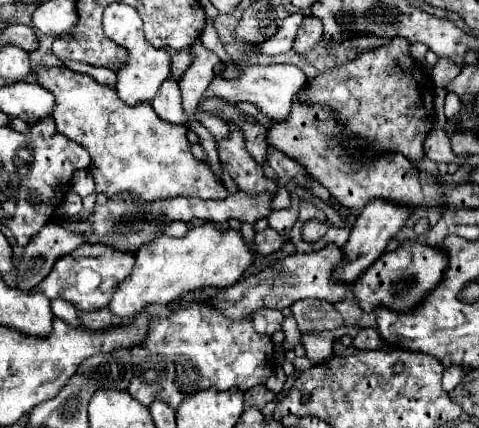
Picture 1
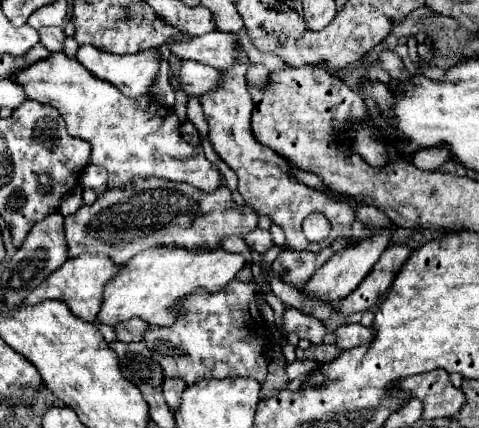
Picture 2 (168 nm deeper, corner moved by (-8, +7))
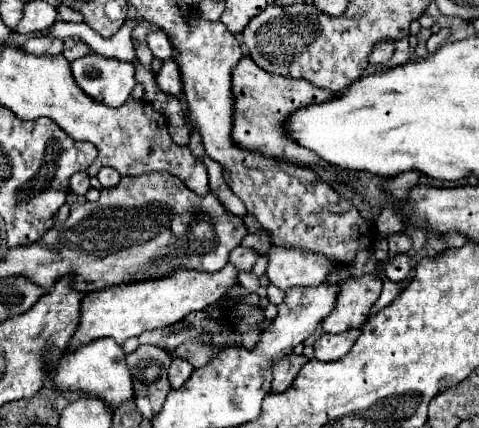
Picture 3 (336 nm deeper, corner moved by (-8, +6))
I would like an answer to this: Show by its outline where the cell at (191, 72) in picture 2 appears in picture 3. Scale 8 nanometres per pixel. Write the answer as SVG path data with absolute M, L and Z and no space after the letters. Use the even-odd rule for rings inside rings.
M164 61L162 69L156 73L156 83L160 87L160 91L170 93L170 95L182 95L182 81L180 81L180 71L176 67L176 63Z

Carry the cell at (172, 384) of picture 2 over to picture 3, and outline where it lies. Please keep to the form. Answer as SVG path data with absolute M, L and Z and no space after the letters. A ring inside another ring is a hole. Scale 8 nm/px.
M172 359L172 365L168 369L170 385L174 389L180 389L188 381L188 377L192 375L192 371L194 371L194 367L188 361L184 361L184 359Z

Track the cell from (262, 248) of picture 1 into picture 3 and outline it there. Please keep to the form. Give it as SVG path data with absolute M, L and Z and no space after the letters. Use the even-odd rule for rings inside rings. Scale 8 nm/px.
M236 247L232 253L230 253L230 259L228 263L232 263L236 267L238 273L244 273L244 271L250 271L254 261L256 261L258 253L254 249L248 249L248 247Z

